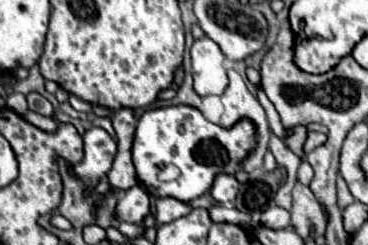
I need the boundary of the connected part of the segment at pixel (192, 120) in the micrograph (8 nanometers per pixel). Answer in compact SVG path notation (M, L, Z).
M171 105L149 109L141 115L131 157L137 179L145 183L153 197L175 197L179 201L193 201L211 189L215 175L235 173L247 153L255 147L255 127L249 121L239 121L231 129L209 123L199 109L189 105Z

